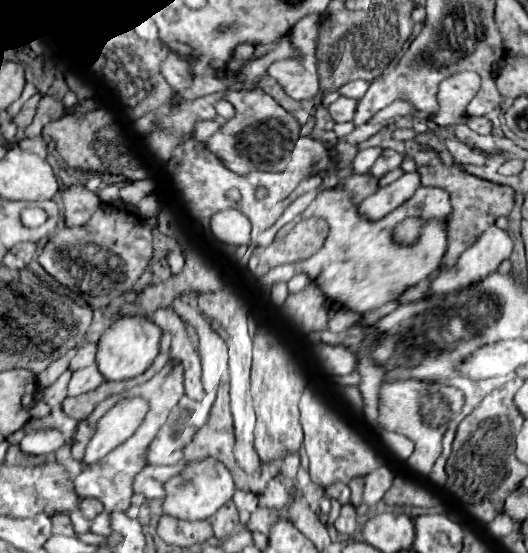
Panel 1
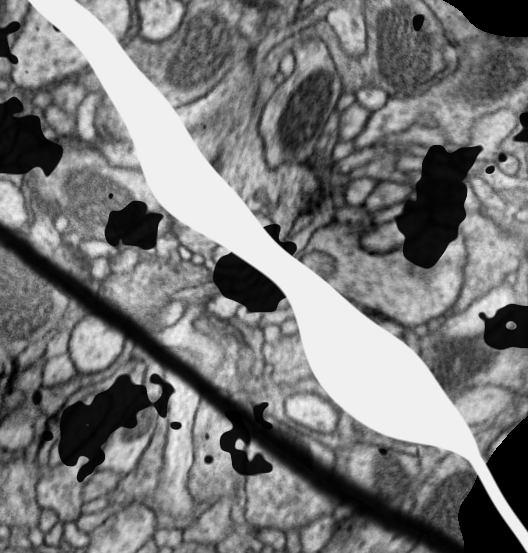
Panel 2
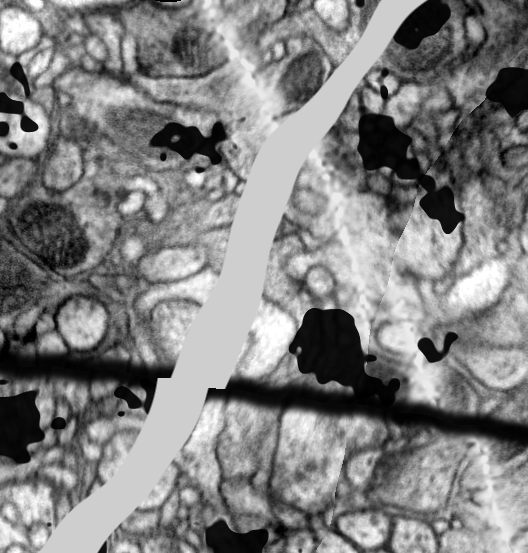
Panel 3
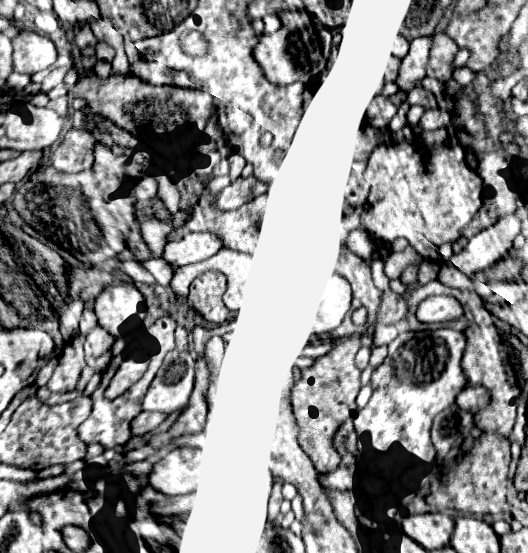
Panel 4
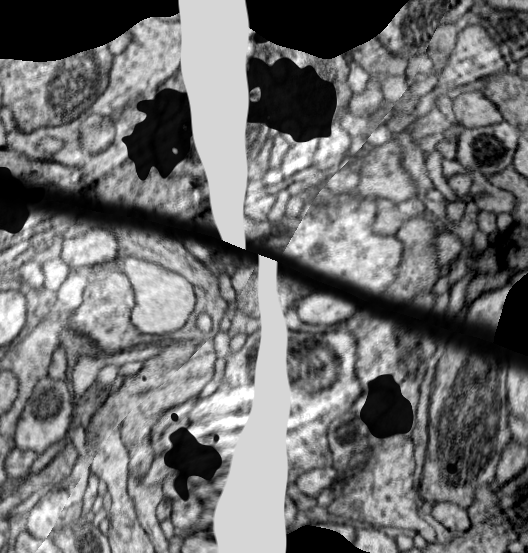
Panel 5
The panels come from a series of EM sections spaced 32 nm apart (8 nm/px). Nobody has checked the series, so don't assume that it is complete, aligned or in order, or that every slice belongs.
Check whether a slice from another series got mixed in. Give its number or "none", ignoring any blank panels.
none

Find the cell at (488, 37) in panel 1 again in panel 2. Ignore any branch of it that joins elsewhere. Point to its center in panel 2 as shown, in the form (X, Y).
(502, 82)

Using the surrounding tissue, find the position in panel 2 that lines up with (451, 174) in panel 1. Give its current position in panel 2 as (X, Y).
(470, 213)

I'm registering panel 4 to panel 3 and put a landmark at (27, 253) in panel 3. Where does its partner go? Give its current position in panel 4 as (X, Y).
(41, 237)

